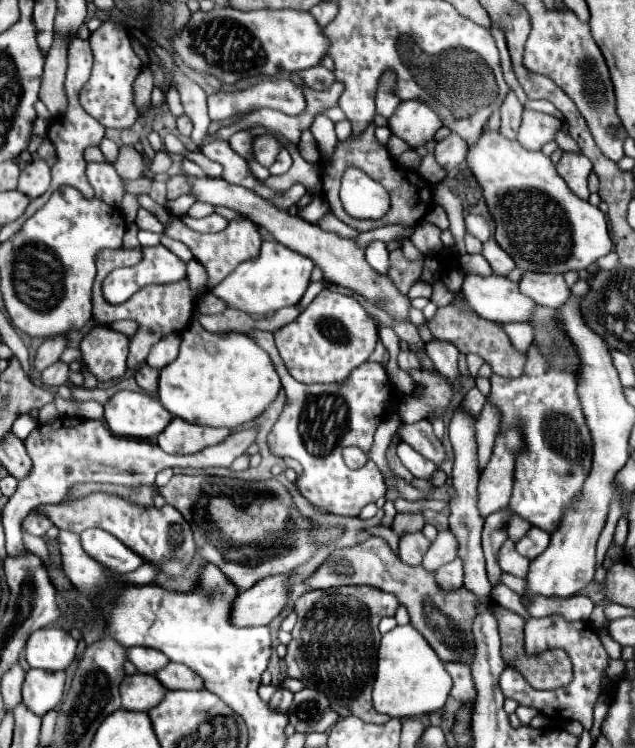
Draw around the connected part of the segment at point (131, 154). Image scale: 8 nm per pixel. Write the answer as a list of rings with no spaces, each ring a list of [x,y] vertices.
[[[121,147],[115,171],[123,179],[139,179],[143,173],[143,157],[133,147]]]

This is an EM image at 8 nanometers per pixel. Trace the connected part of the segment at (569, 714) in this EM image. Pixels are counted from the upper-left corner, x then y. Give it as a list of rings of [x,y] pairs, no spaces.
[[[547,615],[547,617],[541,617],[541,619],[531,619],[525,623],[525,655],[537,655],[537,653],[543,653],[547,649],[563,649],[571,663],[573,663],[573,681],[567,685],[567,687],[559,687],[555,691],[541,691],[541,689],[533,689],[525,677],[513,667],[513,665],[507,665],[507,669],[503,671],[501,675],[501,691],[507,699],[515,699],[519,705],[527,705],[527,707],[533,707],[537,709],[541,715],[545,717],[555,717],[555,713],[559,715],[561,711],[565,711],[565,719],[575,719],[575,721],[581,721],[581,725],[591,731],[593,727],[593,707],[601,695],[601,681],[607,673],[607,667],[609,667],[609,655],[601,643],[601,639],[591,631],[591,627],[583,621],[567,621],[563,615]]]

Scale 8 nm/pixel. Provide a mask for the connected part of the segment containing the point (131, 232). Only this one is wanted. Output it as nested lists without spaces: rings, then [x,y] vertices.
[[[135,223],[131,224],[123,237],[123,243],[122,247],[125,248],[137,248],[140,247],[140,243],[138,241],[137,235],[138,235],[139,228]]]

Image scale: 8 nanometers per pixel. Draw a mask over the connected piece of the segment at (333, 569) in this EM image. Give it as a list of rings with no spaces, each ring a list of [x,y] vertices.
[[[369,537],[367,541],[347,547],[335,549],[331,557],[327,557],[319,569],[307,579],[311,589],[327,589],[341,585],[373,585],[381,591],[393,593],[407,607],[411,615],[411,625],[425,637],[425,641],[433,647],[441,661],[461,661],[471,663],[473,655],[473,617],[477,609],[477,597],[467,589],[457,589],[453,597],[441,597],[437,593],[437,585],[433,585],[435,573],[425,573],[421,567],[405,565],[385,543],[381,537]]]

